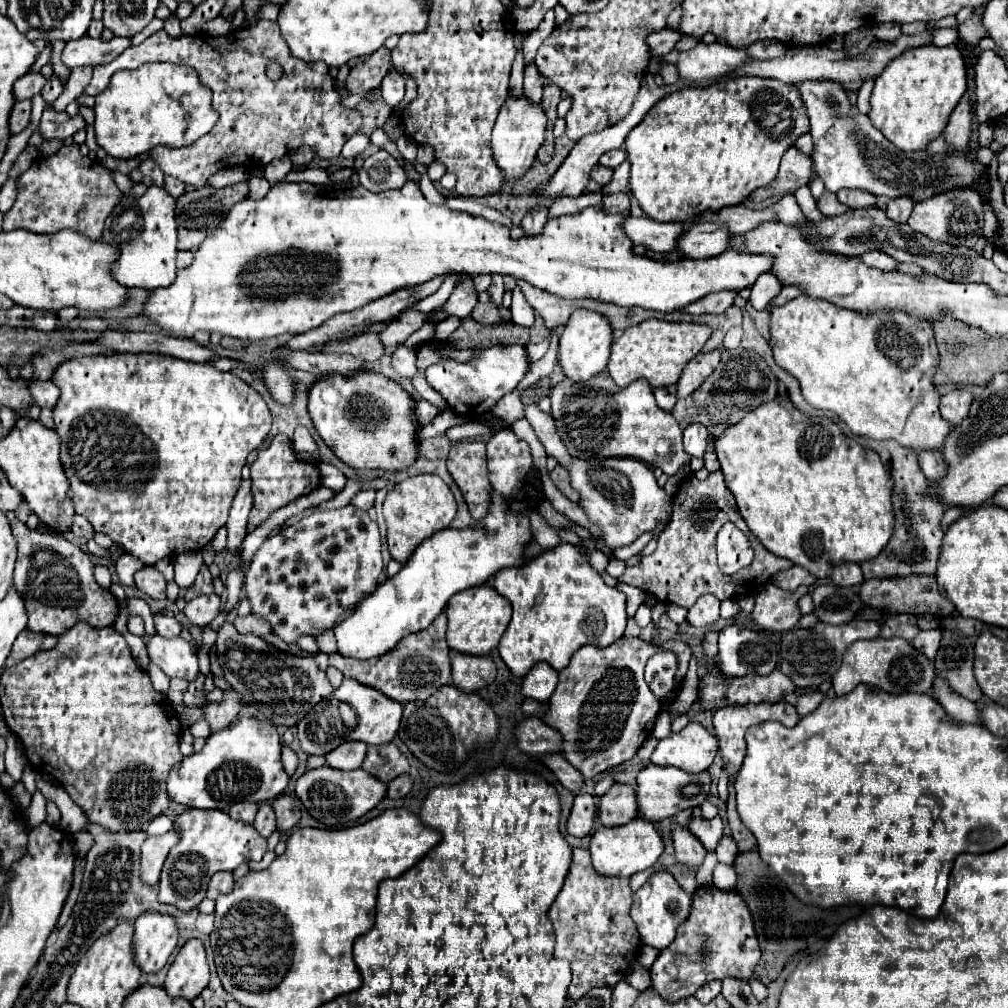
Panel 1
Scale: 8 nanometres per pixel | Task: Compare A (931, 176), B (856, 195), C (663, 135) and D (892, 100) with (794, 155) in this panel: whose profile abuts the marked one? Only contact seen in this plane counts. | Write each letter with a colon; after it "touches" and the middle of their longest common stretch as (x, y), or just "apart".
A: touches (810, 168)
B: apart
C: touches (776, 174)
D: apart

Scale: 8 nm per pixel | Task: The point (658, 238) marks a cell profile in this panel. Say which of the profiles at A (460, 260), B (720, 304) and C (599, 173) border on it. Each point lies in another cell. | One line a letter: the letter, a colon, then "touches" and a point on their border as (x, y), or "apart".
A: touches (625, 233)
B: apart
C: apart

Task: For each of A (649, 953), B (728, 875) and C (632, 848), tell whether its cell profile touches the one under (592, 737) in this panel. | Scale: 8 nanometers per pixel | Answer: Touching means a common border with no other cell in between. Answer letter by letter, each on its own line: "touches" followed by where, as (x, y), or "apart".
A: apart
B: apart
C: apart

